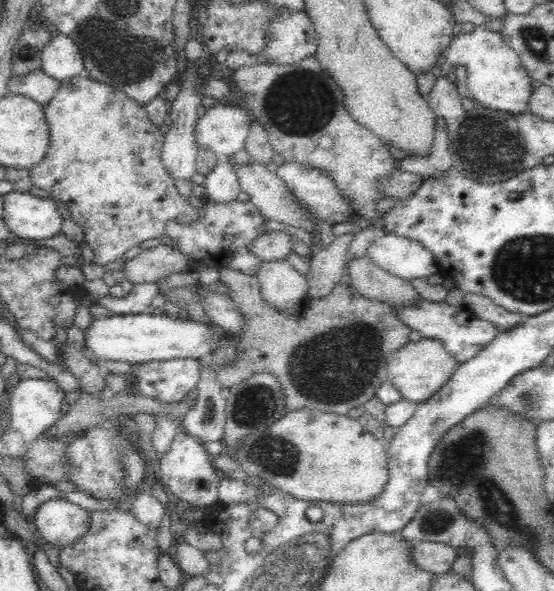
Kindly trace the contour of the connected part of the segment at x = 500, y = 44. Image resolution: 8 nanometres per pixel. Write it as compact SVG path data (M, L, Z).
M475 26L470 32L462 31L452 37L443 55L448 64L466 69L468 95L480 106L514 114L528 108L532 78L522 66L518 53L503 41L501 32L490 31L484 26Z

